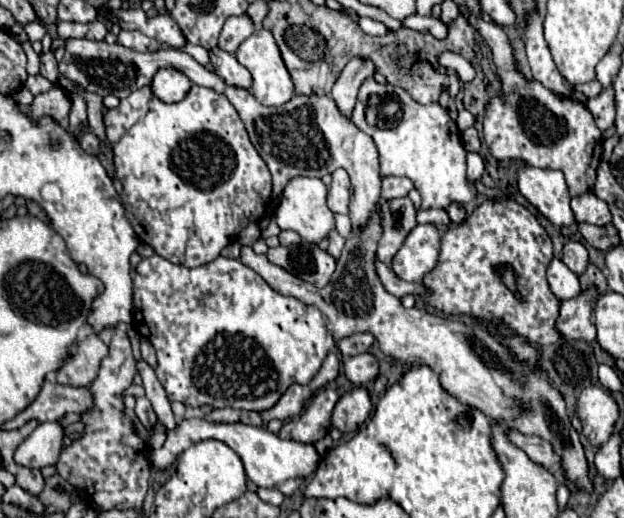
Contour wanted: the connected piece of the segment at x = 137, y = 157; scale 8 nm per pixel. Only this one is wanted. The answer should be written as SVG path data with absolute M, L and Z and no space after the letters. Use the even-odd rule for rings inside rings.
M144 86L140 90L136 90L134 94L130 94L130 98L126 100L120 100L120 106L118 108L112 108L104 114L104 126L106 126L106 138L112 146L112 154L114 154L114 166L116 166L116 174L122 182L122 204L126 208L126 216L138 236L140 242L146 242L148 246L154 248L154 252L174 264L182 264L182 266L188 266L188 268L196 268L196 266L202 266L202 264L208 264L212 262L214 258L218 258L220 250L224 246L228 246L230 242L234 242L238 238L238 234L248 226L248 224L254 224L254 222L260 222L264 216L266 216L266 204L270 204L270 192L272 192L272 178L270 178L270 170L266 170L266 162L262 162L262 156L254 150L248 134L246 134L246 128L244 128L244 122L240 120L238 112L234 110L234 106L230 104L230 100L224 96L224 94L218 94L210 88L204 88L204 86L192 86L188 96L178 102L178 104L166 104L162 102L160 98L156 98L150 90L150 86Z

